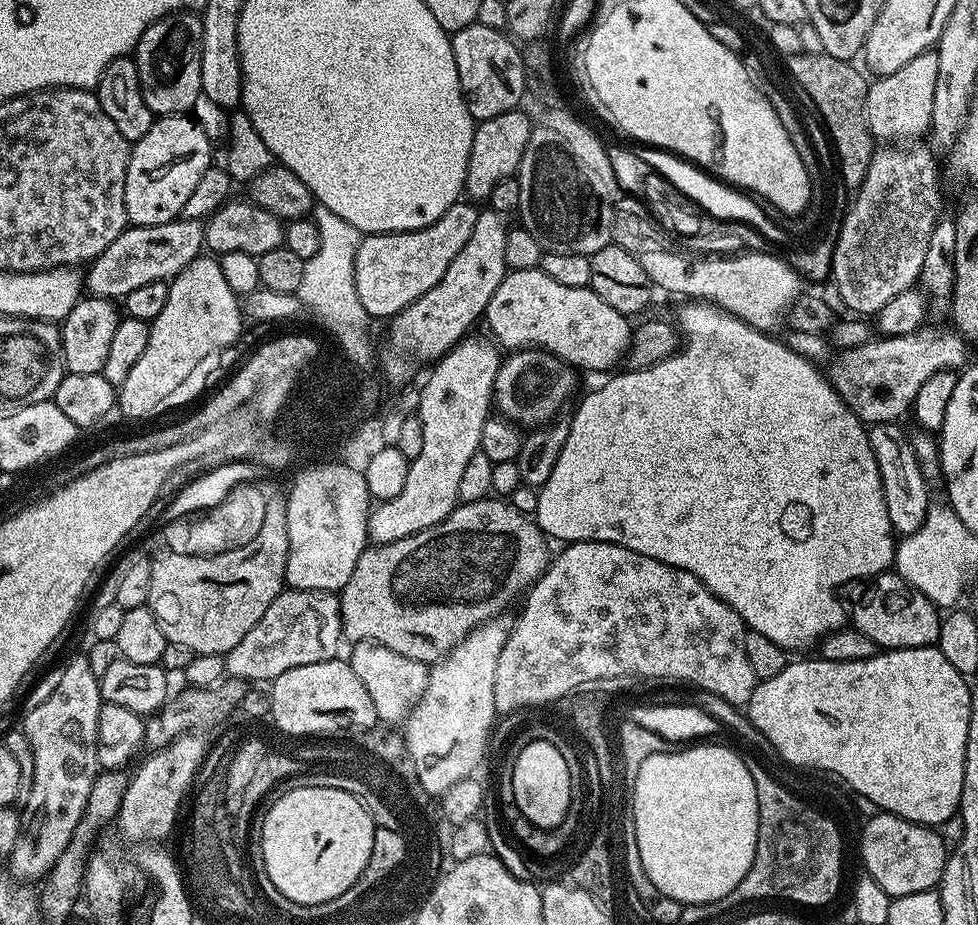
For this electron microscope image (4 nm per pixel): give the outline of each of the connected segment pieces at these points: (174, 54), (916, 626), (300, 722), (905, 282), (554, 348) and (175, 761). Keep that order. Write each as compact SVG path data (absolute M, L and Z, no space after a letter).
M195 11L172 12L145 30L134 49L134 59L146 106L157 117L191 113L201 99L202 19Z
M894 570L880 573L869 584L872 585L861 594L860 601L853 608L850 608L851 627L857 628L862 634L866 634L866 638L870 638L870 642L874 642L877 649L880 650L889 648L926 648L935 645L942 612L934 602L930 602L930 598L926 598L926 594L911 588Z
M333 658L314 662L310 666L294 666L294 670L286 670L286 674L278 674L278 678L271 681L270 688L272 688L271 720L273 723L280 721L280 724L290 732L331 729L338 734L344 734L349 731L344 724L348 725L349 729L353 724L368 724L371 729L377 727L374 702L370 702L370 694L366 694L366 686L362 686L358 674L354 674L347 659Z
M877 147L873 151L864 185L855 193L856 201L851 201L852 209L848 208L843 213L842 223L839 225L840 236L835 237L830 280L838 286L838 294L842 294L842 302L849 313L880 312L882 306L886 306L886 302L894 298L894 294L902 294L919 281L928 239L942 216L940 184L936 181L935 162L920 152L908 151L912 150Z
M540 267L530 270L511 269L502 278L498 290L494 290L494 298L490 298L482 320L488 323L487 335L501 349L539 348L554 354L573 369L585 368L588 372L611 373L611 368L623 361L628 344L632 341L633 325L629 317L614 310L614 306L602 302L602 298L598 298L591 287L562 286L562 282L554 282L554 278L550 278L550 274L543 272Z
M173 742L165 748L149 751L149 756L145 755L135 765L136 773L128 780L126 790L122 794L120 812L114 821L115 827L120 827L119 835L125 841L164 842L175 830L180 807L184 804L184 791L191 786L192 779L197 779L202 763L200 756L180 752L180 746L179 743Z

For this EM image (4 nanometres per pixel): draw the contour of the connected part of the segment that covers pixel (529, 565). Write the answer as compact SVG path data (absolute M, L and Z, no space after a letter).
M489 498L470 502L469 504L457 503L456 509L445 520L422 530L418 534L410 534L398 542L378 544L364 549L364 553L358 558L358 566L354 566L354 574L350 574L350 582L341 588L340 597L340 621L342 622L342 636L345 641L359 642L361 640L373 640L376 644L386 646L406 658L414 658L425 662L435 662L444 659L446 655L446 643L455 642L468 636L479 624L487 620L503 617L504 611L512 603L519 601L527 593L528 589L539 580L540 575L548 568L550 552L548 556L549 537L545 536L541 528L537 528L535 519L526 513L520 513L507 499Z

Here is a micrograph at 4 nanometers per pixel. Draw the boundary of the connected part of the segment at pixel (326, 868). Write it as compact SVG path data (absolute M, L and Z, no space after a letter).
M292 786L269 806L258 833L270 882L300 904L330 902L347 893L370 859L377 831L373 824L357 796L340 789Z

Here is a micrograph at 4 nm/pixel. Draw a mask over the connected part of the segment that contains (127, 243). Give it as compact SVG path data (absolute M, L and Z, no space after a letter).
M177 218L158 226L128 226L124 232L89 263L85 273L85 289L89 295L113 302L129 296L138 286L150 286L150 282L171 281L190 262L205 251L204 224L198 220Z

